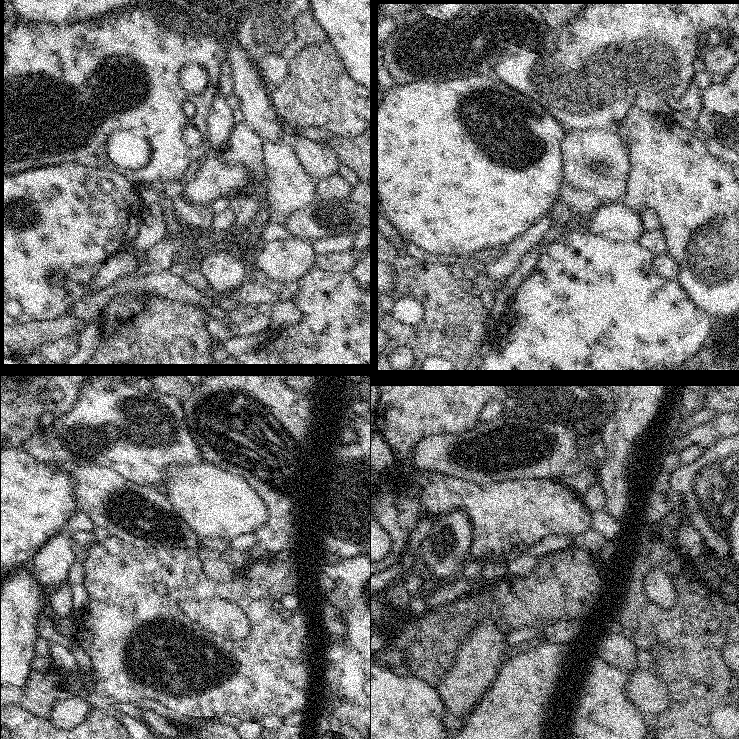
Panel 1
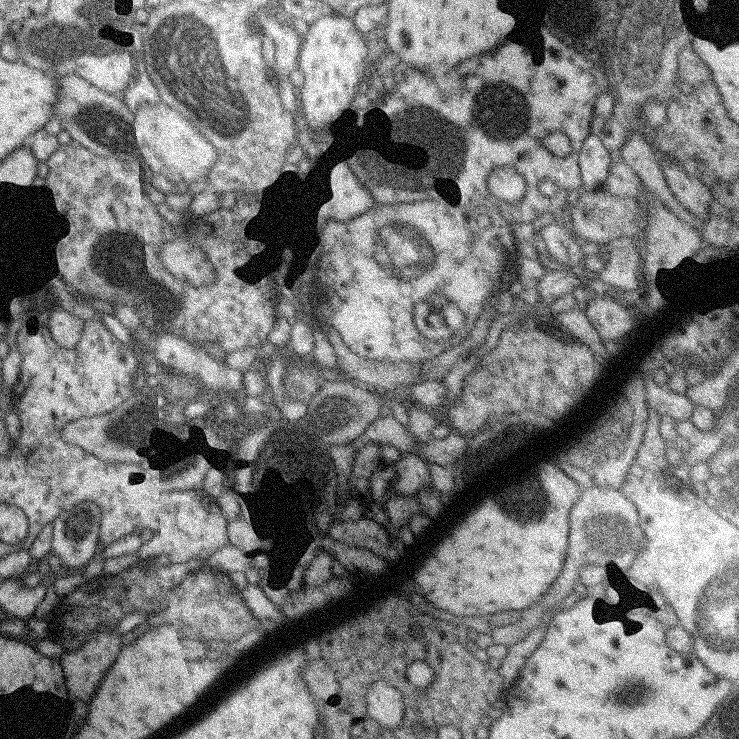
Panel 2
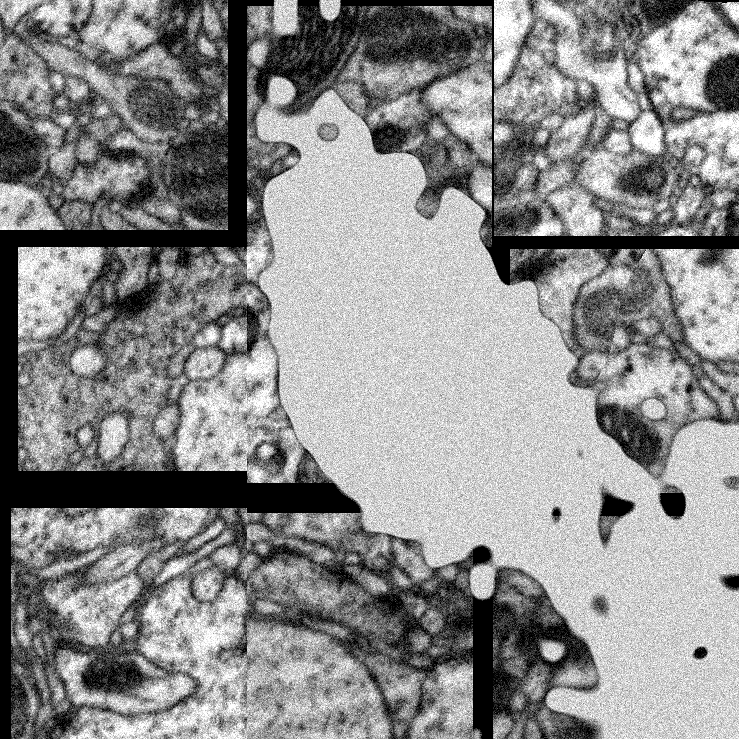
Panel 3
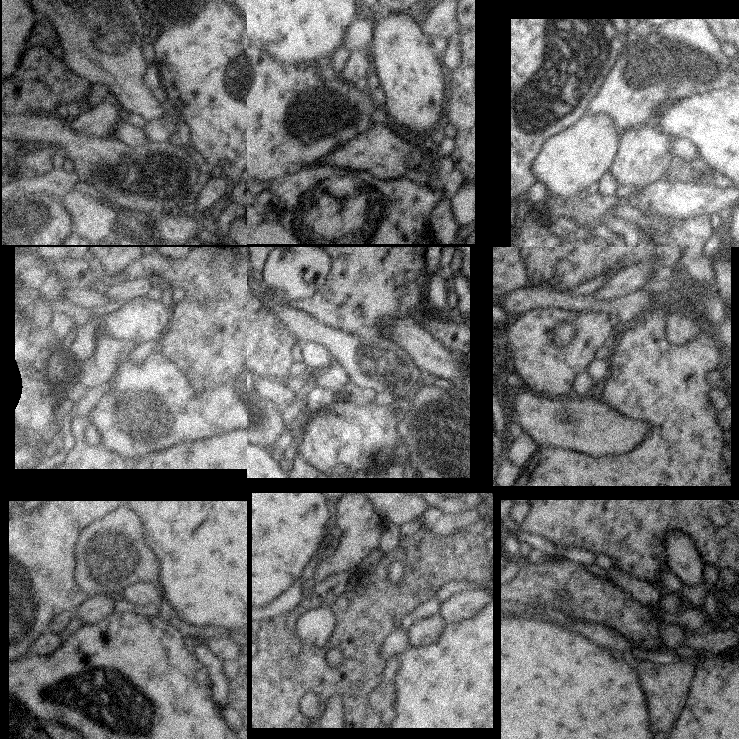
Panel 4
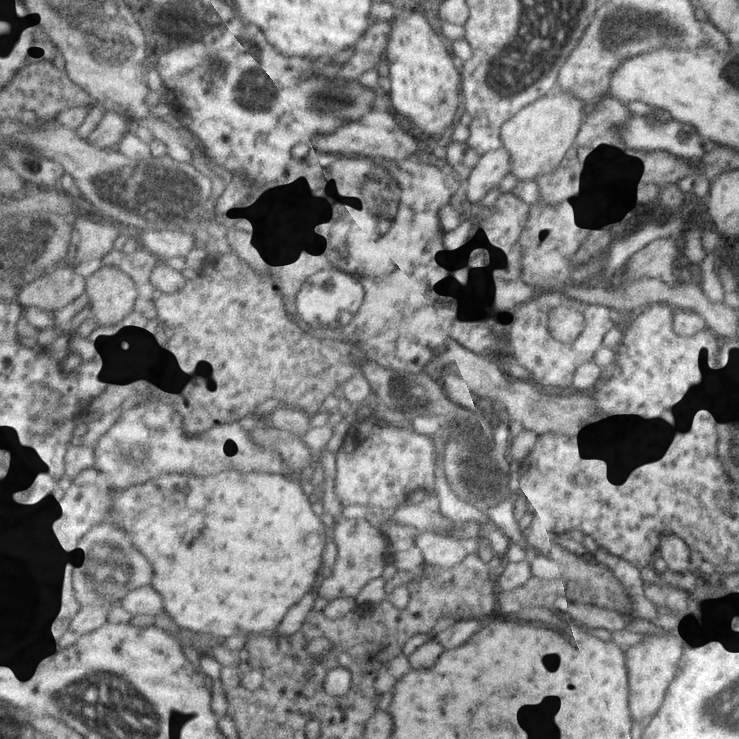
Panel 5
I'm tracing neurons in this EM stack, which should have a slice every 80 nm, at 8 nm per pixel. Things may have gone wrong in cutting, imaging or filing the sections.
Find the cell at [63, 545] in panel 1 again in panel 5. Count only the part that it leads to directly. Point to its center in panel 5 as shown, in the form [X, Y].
[731, 206]

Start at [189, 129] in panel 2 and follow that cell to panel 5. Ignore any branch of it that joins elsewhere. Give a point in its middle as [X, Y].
[539, 137]

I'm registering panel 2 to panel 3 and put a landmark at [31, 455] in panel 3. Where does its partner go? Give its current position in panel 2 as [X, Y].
[473, 732]

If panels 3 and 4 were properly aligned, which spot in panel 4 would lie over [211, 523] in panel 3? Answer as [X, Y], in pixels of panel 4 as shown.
[677, 268]

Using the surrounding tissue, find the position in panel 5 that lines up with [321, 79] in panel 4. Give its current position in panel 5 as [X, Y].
[331, 67]

